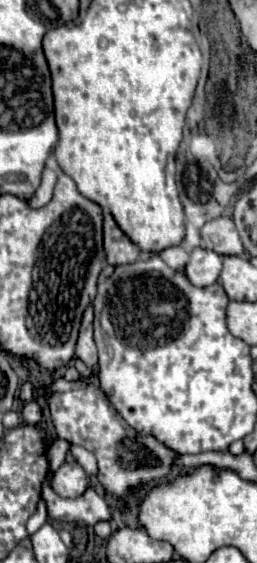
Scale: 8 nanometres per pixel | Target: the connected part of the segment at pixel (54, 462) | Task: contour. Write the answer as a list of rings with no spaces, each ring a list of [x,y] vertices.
[[[55,440],[52,447],[49,448],[47,452],[49,469],[53,469],[49,470],[50,472],[55,472],[65,462],[66,453],[69,450],[69,448],[59,449],[58,442],[58,440]]]

